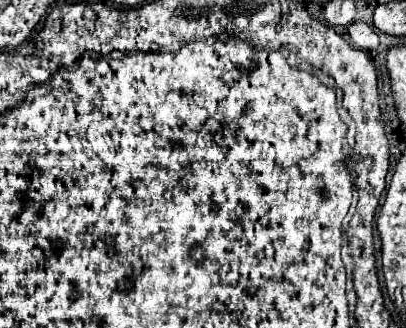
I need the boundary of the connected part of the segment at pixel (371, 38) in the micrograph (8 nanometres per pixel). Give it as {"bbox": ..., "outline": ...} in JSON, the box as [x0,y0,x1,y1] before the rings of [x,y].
{"bbox":[347,22,379,50],"outline":[[[351,22],[347,32],[351,36],[351,44],[359,50],[373,50],[379,44],[379,34],[375,34],[375,30],[365,22]]]}

